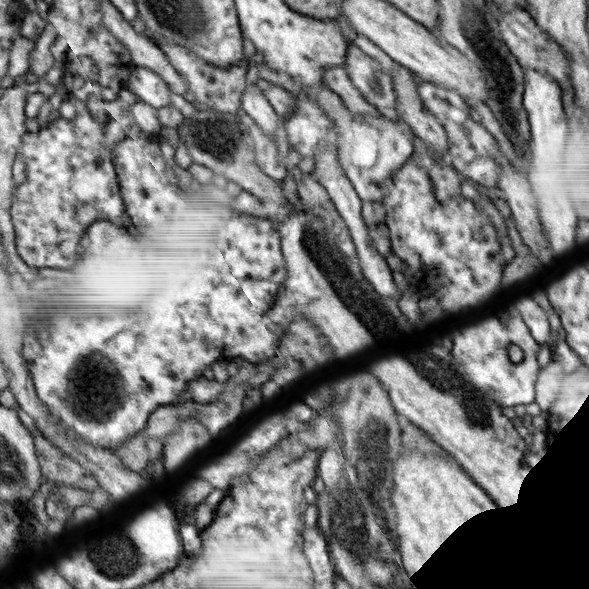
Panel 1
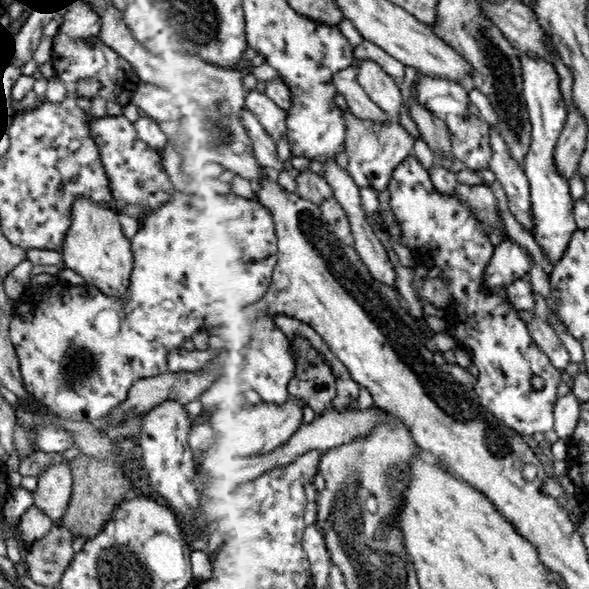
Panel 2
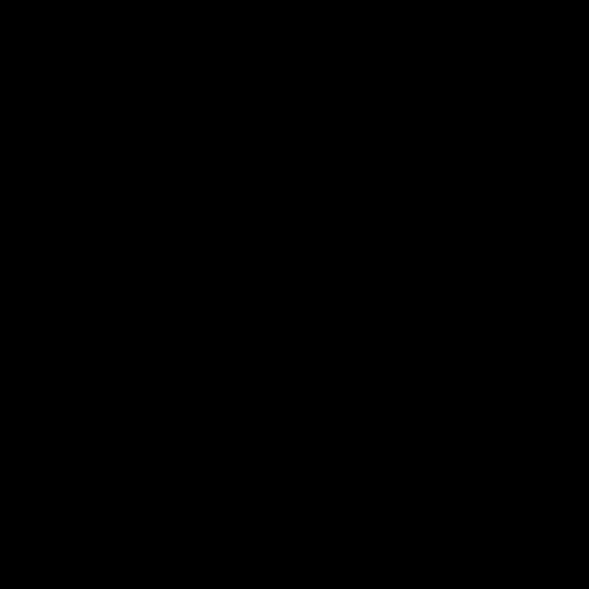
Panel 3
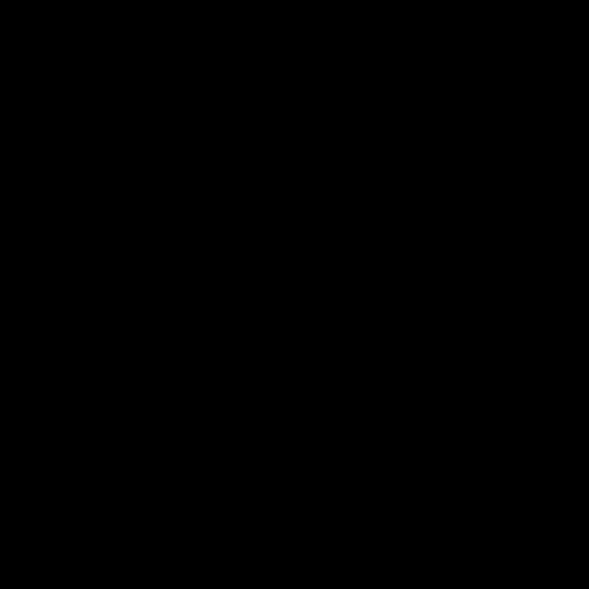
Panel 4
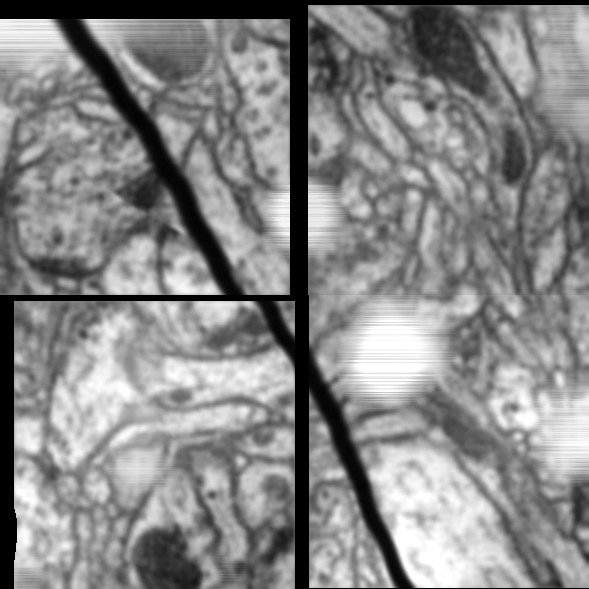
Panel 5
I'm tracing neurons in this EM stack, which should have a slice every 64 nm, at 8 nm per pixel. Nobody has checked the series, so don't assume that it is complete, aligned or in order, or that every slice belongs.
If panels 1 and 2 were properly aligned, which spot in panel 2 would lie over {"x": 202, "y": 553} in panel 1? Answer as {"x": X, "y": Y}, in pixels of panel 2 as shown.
{"x": 210, "y": 574}

